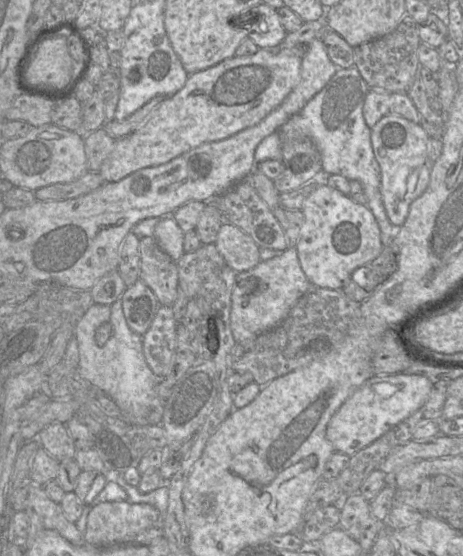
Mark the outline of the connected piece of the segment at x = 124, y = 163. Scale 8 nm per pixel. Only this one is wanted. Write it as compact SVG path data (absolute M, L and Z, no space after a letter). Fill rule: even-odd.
M259 48L251 56L233 56L210 68L189 74L184 87L162 100L136 131L116 139L113 151L104 160L98 172L106 183L117 182L137 170L165 164L202 144L226 139L243 129L256 125L298 84L301 75L301 59L283 48Z

